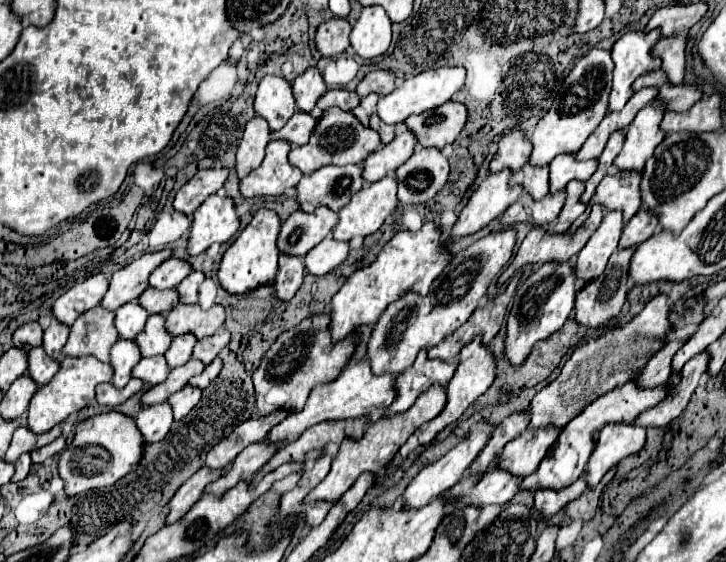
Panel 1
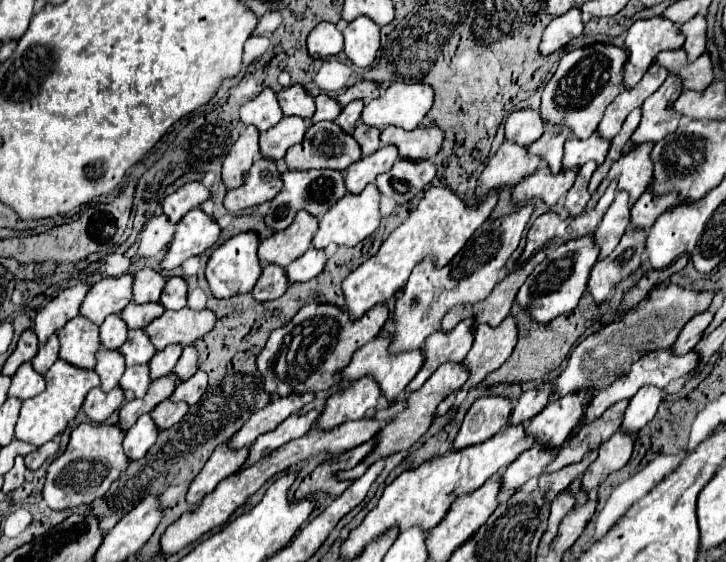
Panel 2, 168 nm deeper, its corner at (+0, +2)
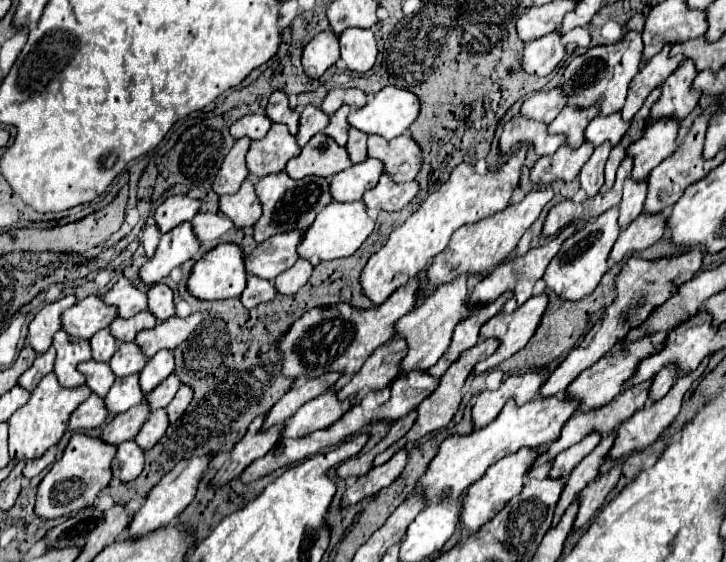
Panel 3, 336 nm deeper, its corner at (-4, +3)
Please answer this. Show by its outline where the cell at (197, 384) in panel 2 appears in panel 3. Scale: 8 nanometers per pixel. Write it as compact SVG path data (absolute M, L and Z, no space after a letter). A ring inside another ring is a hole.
M182 385L182 387L178 389L178 393L174 395L174 399L170 401L170 405L166 407L166 413L168 413L168 421L170 421L170 423L174 423L174 421L186 411L188 403L192 401L192 393L190 393L190 391L192 391L190 387Z

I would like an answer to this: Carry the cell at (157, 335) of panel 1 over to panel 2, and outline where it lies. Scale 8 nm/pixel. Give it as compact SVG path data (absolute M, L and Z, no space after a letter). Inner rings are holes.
M134 330L128 332L128 340L120 346L120 352L126 358L126 366L134 366L134 364L146 364L152 360L152 356L156 354L154 344L150 344L150 338L146 336L146 332Z

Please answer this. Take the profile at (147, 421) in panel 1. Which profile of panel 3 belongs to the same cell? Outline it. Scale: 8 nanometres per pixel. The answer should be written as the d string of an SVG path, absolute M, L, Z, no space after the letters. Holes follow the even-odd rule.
M126 441L120 447L116 447L116 457L112 463L112 479L130 483L142 473L142 469L144 469L144 451L134 441Z

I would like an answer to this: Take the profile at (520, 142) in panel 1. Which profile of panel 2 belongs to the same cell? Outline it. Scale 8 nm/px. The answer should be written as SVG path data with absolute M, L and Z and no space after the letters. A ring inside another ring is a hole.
M516 110L508 116L504 130L506 130L504 134L506 140L528 148L534 140L542 136L546 126L536 110Z

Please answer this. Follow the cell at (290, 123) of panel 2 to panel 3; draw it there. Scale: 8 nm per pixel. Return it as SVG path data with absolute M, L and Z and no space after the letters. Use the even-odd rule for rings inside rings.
M272 125L266 137L252 141L246 155L246 165L250 175L266 177L284 171L286 163L298 155L300 147L296 145L296 137L288 133L286 125Z

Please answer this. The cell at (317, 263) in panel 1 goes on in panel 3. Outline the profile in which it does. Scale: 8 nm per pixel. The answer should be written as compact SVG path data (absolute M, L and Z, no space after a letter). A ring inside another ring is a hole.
M298 259L290 269L286 269L284 273L280 273L274 279L274 287L278 293L282 295L294 295L302 285L308 283L312 275L312 265L306 259Z

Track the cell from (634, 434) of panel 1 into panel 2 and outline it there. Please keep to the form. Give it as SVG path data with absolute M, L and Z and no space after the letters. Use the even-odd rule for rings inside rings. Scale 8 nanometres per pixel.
M646 386L640 392L636 392L636 396L630 400L630 404L624 412L620 432L624 432L624 434L640 432L654 418L660 400L662 400L662 390L658 390L658 388Z

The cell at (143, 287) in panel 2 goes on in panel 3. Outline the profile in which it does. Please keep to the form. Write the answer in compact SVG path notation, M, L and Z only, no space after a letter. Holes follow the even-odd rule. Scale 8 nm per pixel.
M120 279L104 297L102 301L106 305L116 307L118 317L128 319L134 317L136 313L146 309L146 293L142 289L138 289L134 283L130 283L128 279Z

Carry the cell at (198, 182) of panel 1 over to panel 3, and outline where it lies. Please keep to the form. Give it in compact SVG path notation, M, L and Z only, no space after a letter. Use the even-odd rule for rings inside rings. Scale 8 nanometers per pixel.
M188 195L168 197L154 211L154 219L156 219L158 231L160 233L168 233L176 225L180 225L184 221L192 221L192 217L198 213L198 209L200 209L200 201L198 199L190 199Z

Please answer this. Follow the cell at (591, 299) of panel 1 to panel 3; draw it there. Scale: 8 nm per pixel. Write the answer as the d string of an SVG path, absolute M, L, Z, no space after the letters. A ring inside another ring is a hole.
M642 213L638 219L634 219L626 231L620 233L610 259L616 263L624 255L630 255L632 251L642 251L650 245L654 245L658 239L662 239L666 231L666 215L668 213Z

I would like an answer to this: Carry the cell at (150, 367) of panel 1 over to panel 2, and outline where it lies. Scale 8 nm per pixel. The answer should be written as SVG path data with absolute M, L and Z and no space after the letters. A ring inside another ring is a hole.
M148 364L126 368L126 372L120 380L120 388L124 388L126 392L132 392L136 398L142 398L146 394L146 390L150 388L150 384L152 384L152 380L150 380Z

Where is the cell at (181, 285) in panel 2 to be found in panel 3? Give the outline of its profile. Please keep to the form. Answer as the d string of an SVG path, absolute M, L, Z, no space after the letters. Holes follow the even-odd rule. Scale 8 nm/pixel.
M154 285L148 289L148 307L146 307L156 321L166 321L174 315L174 303L172 303L172 289L166 285Z

